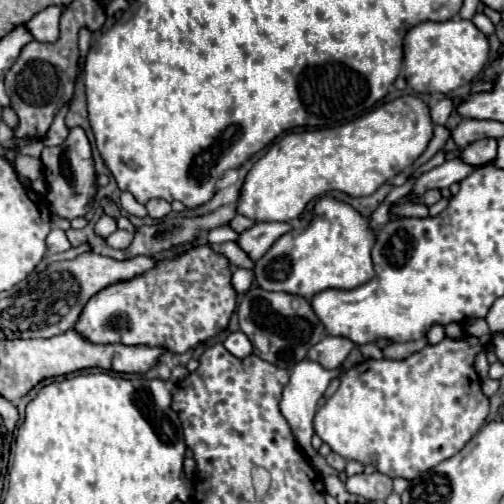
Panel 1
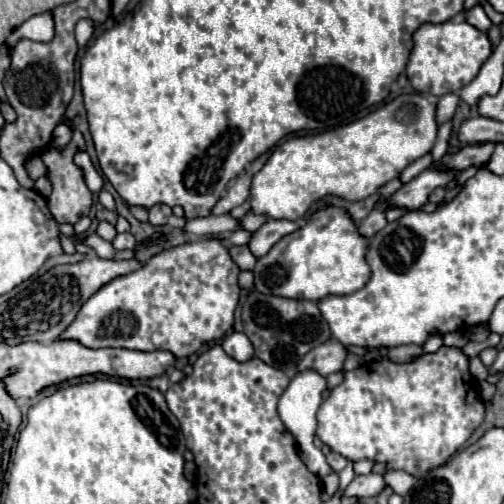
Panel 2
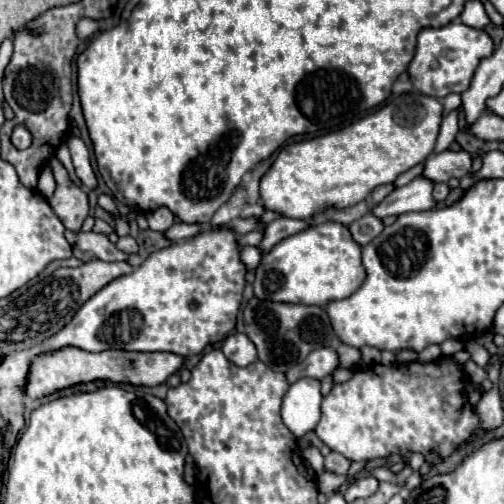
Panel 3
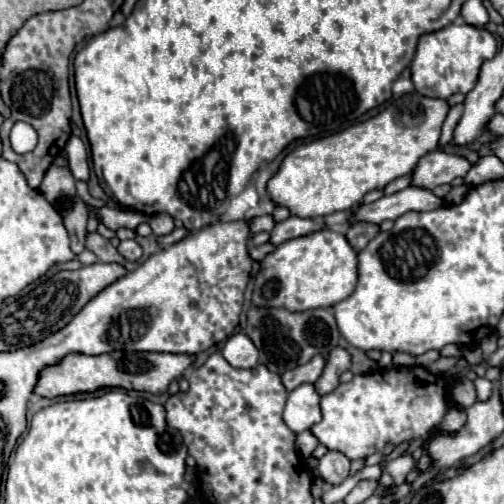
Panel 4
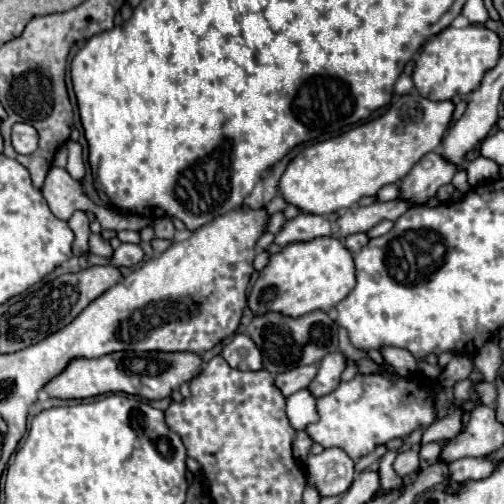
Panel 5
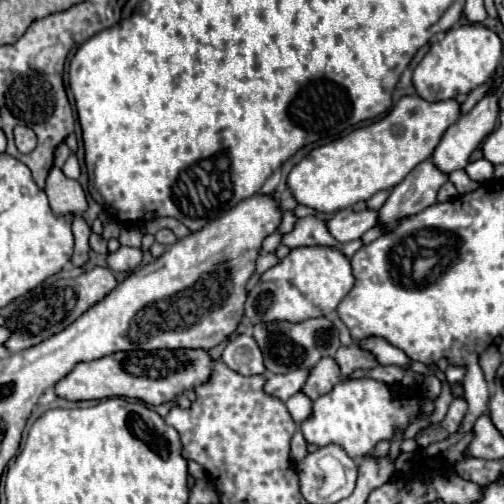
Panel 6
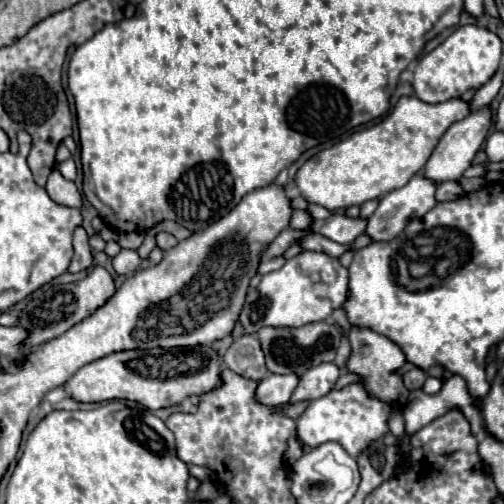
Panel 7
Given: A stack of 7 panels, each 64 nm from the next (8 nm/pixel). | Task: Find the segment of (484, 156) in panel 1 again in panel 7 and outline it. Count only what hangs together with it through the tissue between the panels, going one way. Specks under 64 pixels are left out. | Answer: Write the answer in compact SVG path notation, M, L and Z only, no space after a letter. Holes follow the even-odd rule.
M416 172L408 180L408 184L388 192L380 200L376 212L368 218L366 234L370 234L372 240L378 242L396 238L408 218L424 216L436 206L436 188L438 184L432 184L432 180L424 176L424 172Z

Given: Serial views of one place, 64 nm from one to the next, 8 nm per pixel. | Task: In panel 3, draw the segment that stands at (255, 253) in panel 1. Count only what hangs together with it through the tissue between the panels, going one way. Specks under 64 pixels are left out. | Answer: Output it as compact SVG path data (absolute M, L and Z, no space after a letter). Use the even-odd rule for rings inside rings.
M276 218L274 222L270 222L264 230L262 230L262 240L258 244L260 252L268 252L272 246L276 246L280 240L302 232L304 228L308 228L308 224L304 220L292 220L292 218Z

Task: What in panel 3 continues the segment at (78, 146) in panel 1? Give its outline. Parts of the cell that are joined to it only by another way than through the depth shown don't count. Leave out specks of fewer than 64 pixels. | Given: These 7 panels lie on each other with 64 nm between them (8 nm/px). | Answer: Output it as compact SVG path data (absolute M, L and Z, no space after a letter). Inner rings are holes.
M52 156L52 160L48 160L46 166L52 168L52 174L56 178L56 192L52 200L48 200L52 210L68 230L80 230L84 218L90 212L86 190L70 180L68 170L56 156Z

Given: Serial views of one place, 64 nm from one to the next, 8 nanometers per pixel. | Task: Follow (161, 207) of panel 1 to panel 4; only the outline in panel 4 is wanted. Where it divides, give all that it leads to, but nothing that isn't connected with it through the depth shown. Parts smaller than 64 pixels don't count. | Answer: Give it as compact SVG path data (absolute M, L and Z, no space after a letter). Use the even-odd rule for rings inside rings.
M164 212L152 216L152 218L148 220L148 224L150 224L150 228L152 228L152 232L154 232L156 236L170 234L170 232L174 230L174 218L168 216L168 214L164 214Z

